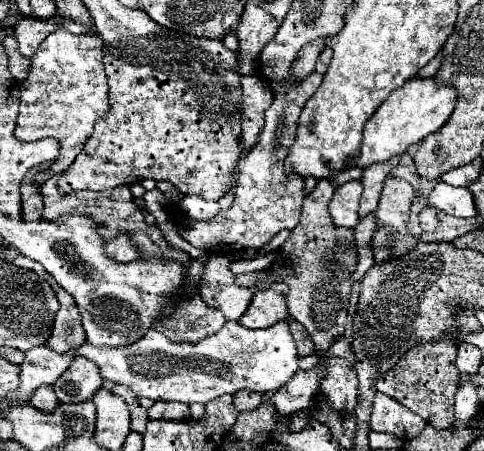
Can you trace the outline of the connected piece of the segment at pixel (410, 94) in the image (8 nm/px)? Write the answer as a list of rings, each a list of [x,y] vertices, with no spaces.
[[[435,77],[409,79],[403,87],[395,89],[365,123],[361,153],[357,159],[351,161],[351,165],[369,167],[373,163],[387,161],[393,155],[403,155],[409,145],[419,143],[421,139],[435,133],[437,129],[441,129],[441,125],[447,123],[455,109],[455,101],[457,91],[453,89],[453,85],[441,85],[435,81]]]

